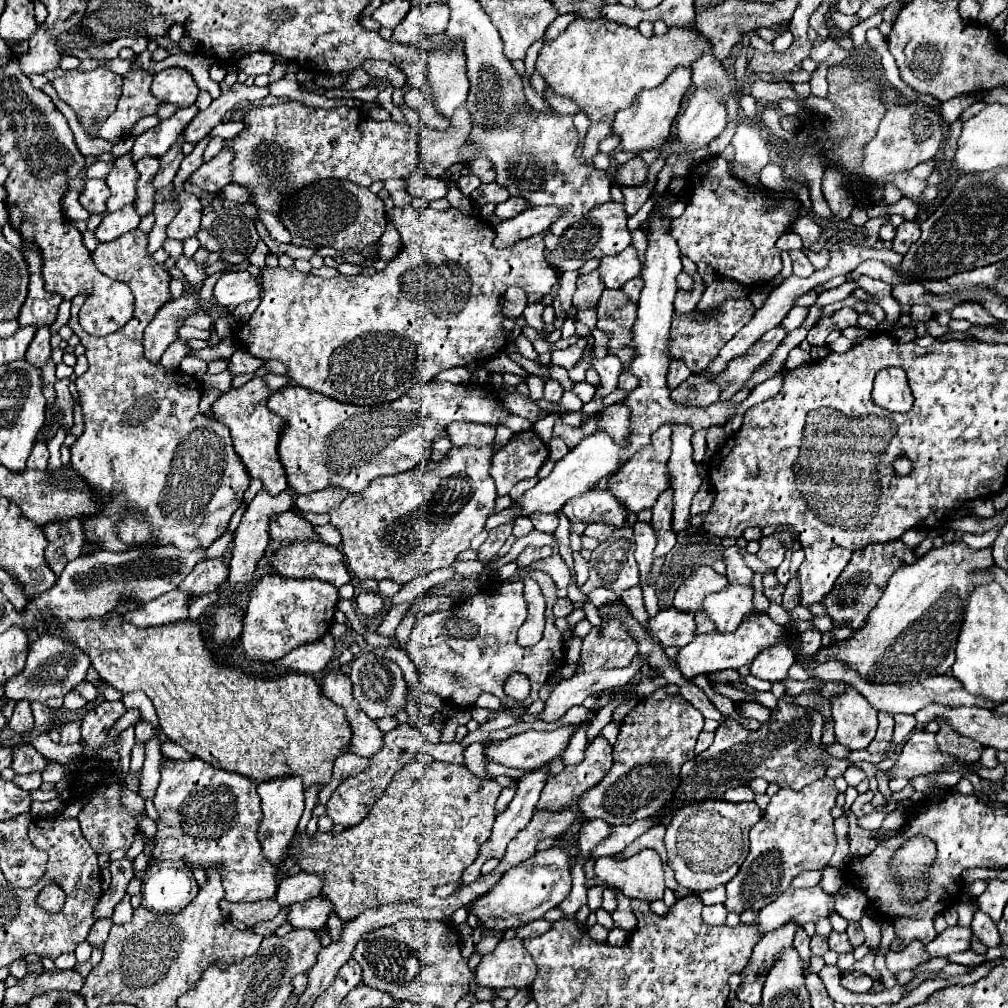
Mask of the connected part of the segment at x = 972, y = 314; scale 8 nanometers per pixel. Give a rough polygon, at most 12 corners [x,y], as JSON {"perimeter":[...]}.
{"perimeter":[[958,303],[952,319],[968,319],[972,325],[998,323],[980,303]]}

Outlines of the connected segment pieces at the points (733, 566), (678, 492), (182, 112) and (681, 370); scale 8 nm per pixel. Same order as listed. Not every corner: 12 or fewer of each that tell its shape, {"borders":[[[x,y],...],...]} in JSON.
{"borders":[[[738,545],[724,551],[730,585],[752,585],[754,571],[738,553]],[[688,423],[672,425],[668,473],[674,533],[690,527],[690,501],[704,483]],[[196,105],[178,109],[136,137],[132,155],[162,157],[196,117]],[[672,359],[668,387],[674,389],[692,375],[682,359]]]}

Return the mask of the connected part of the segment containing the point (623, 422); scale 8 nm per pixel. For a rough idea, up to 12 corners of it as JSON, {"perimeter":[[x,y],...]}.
{"perimeter":[[604,407],[598,429],[622,445],[628,437],[628,409]]}

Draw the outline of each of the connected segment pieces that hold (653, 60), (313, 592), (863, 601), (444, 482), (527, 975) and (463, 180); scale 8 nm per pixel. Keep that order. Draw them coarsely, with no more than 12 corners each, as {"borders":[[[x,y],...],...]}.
{"borders":[[[576,19],[536,71],[590,121],[712,47],[698,29],[644,37]],[[262,577],[240,635],[246,659],[276,661],[322,639],[338,589]],[[900,539],[854,551],[824,597],[836,625],[862,627],[892,571],[916,557]],[[496,443],[330,511],[360,581],[452,565],[494,513]],[[520,939],[482,955],[482,987],[532,985],[536,965]],[[476,175],[460,177],[456,183],[464,195],[480,185]]]}

